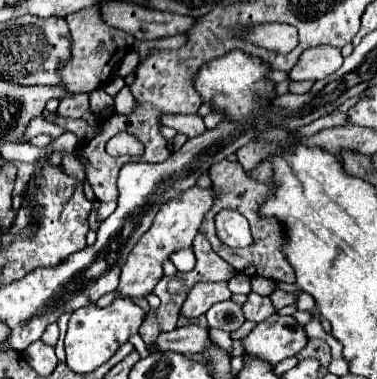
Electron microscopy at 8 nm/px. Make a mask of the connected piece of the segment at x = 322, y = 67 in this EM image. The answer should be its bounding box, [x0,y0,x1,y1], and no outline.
[288,46,342,81]

